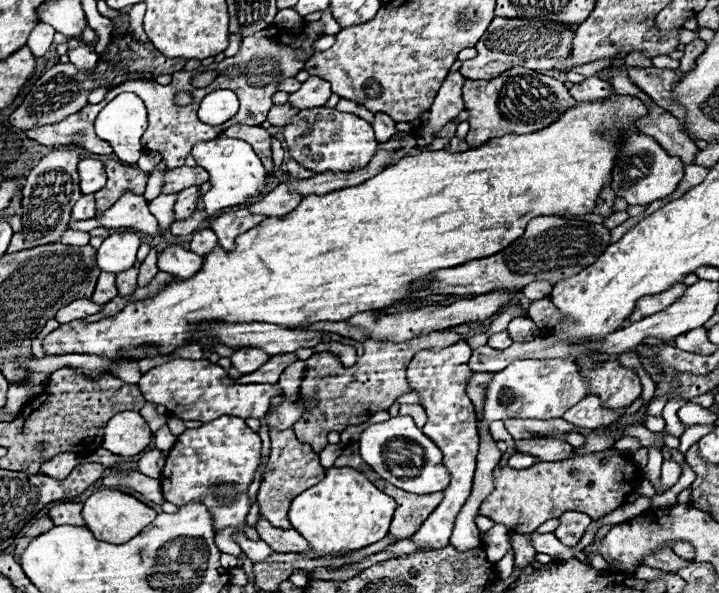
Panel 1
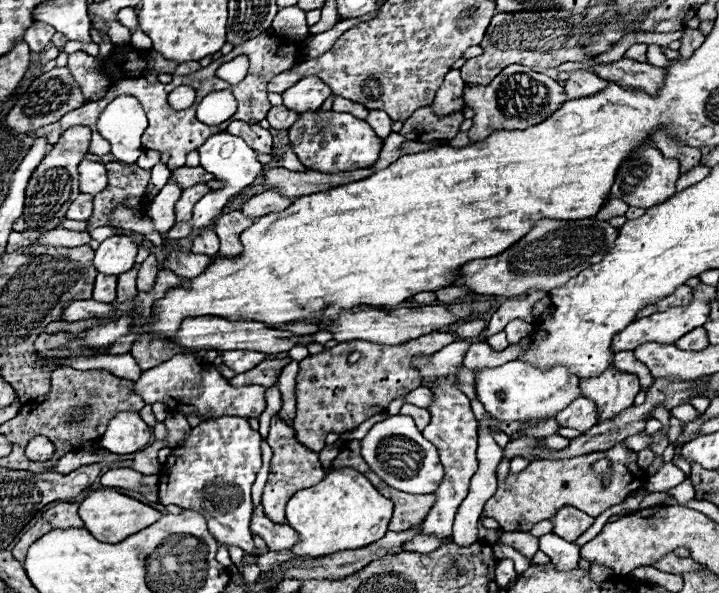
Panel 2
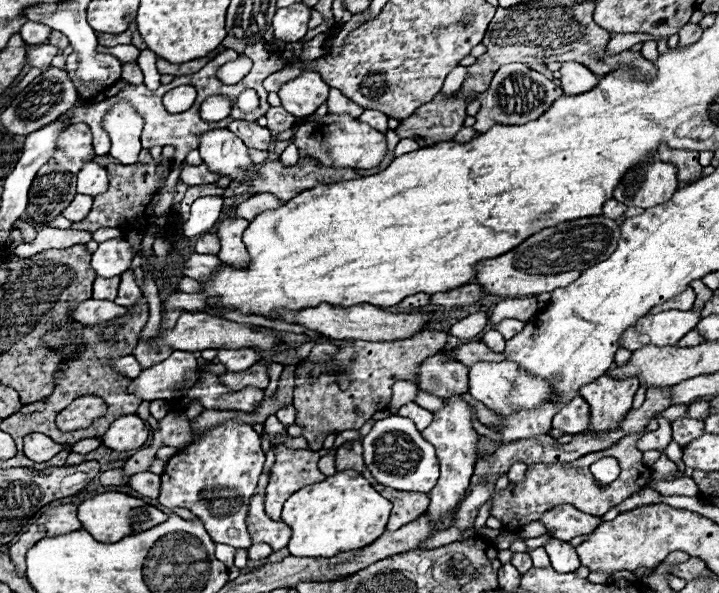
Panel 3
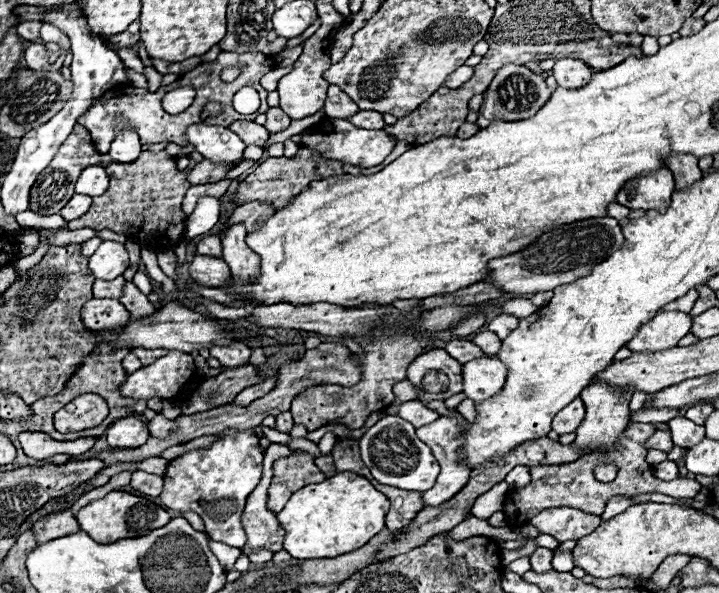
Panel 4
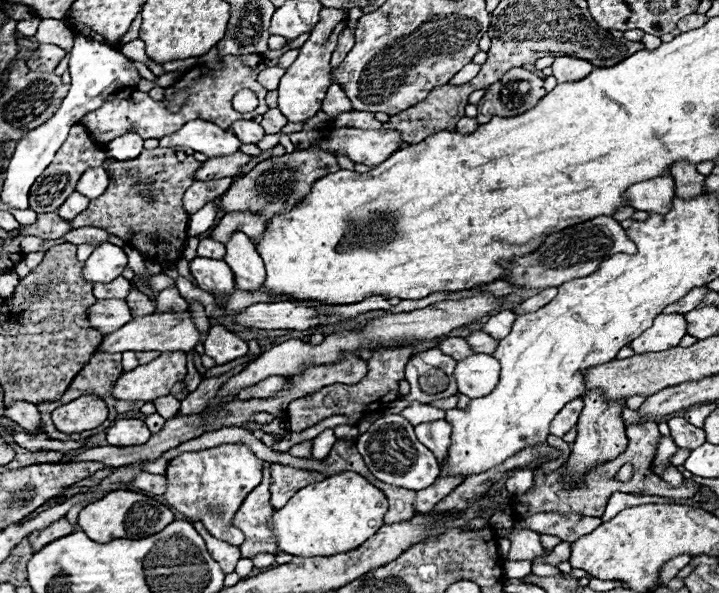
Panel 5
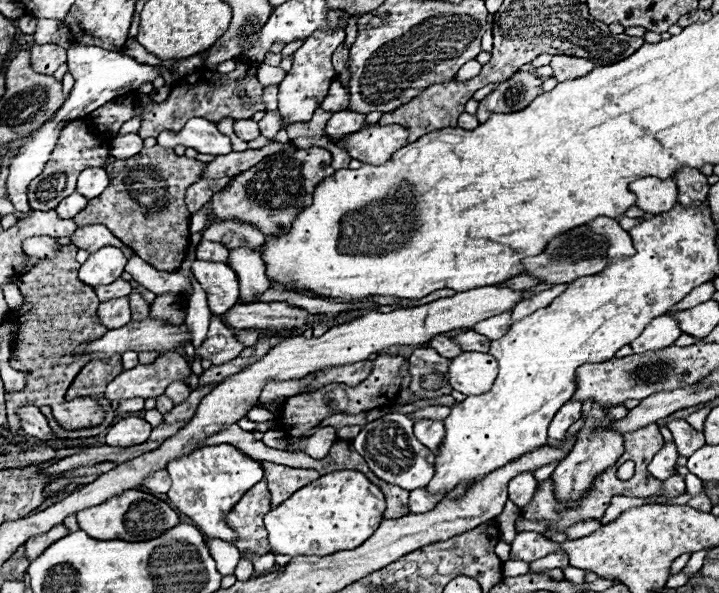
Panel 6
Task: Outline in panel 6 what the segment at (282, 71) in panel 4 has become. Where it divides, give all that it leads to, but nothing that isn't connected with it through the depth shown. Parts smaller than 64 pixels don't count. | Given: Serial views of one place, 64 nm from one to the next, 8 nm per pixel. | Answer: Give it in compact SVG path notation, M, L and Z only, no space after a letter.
M262 64L258 70L258 82L262 86L276 86L282 80L282 68L278 66L266 66Z

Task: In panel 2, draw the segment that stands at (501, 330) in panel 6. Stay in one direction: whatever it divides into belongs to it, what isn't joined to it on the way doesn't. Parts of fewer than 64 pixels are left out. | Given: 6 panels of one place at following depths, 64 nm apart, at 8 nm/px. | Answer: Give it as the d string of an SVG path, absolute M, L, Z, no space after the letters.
M516 318L516 320L508 322L504 332L508 334L508 342L514 344L516 340L522 340L522 336L528 336L528 332L532 332L532 322L524 322L524 320Z

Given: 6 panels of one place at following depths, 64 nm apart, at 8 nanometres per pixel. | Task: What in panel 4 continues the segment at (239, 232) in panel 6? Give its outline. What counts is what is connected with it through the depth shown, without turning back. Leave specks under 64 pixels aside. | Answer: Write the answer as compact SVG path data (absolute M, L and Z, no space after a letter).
M252 202L252 204L242 204L242 206L238 206L238 208L234 210L234 214L230 216L230 220L228 220L226 226L244 222L246 230L252 232L252 230L254 230L254 222L256 222L260 216L262 216L262 218L272 216L274 210L276 210L276 208L272 208L272 204L256 204L256 202Z

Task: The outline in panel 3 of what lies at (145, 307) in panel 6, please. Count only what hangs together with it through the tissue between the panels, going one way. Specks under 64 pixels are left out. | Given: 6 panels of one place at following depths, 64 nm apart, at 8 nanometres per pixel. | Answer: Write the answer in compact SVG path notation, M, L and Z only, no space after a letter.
M128 270L128 272L124 272L124 276L120 276L122 280L120 280L120 288L118 288L118 298L114 300L116 304L120 304L120 306L134 306L140 298L142 298L142 292L140 292L140 288L138 288L138 284L136 284L136 278L134 278L134 272L132 270Z

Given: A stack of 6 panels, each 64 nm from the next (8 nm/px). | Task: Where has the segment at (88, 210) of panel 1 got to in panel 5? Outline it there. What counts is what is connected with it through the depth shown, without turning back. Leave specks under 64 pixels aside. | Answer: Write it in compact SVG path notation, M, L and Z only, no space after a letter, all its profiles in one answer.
M74 192L58 210L60 216L64 216L64 220L72 220L74 216L78 216L80 212L84 212L84 208L88 208L88 202L90 198L82 196L80 192Z

